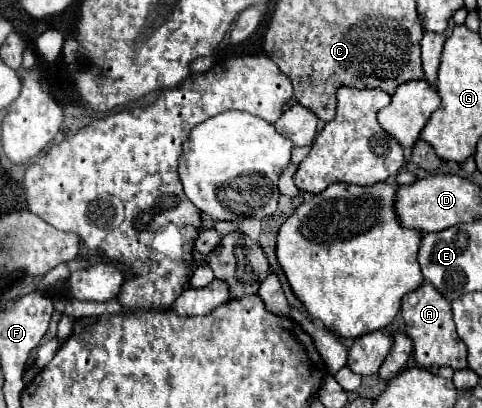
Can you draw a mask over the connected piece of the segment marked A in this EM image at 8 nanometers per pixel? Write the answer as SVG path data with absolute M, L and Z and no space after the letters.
M424 283L412 293L406 293L402 299L402 317L406 323L406 333L414 343L414 359L420 367L430 369L430 367L440 367L448 365L452 369L464 369L466 365L466 345L464 341L456 335L454 329L454 319L452 319L452 305L450 301L436 291L430 283Z

